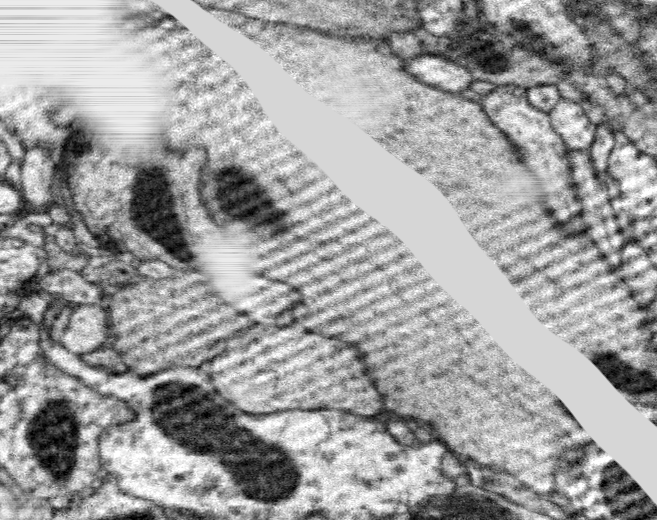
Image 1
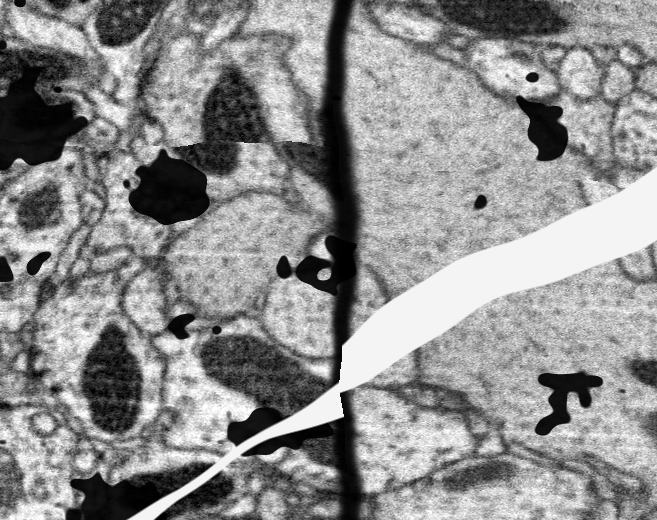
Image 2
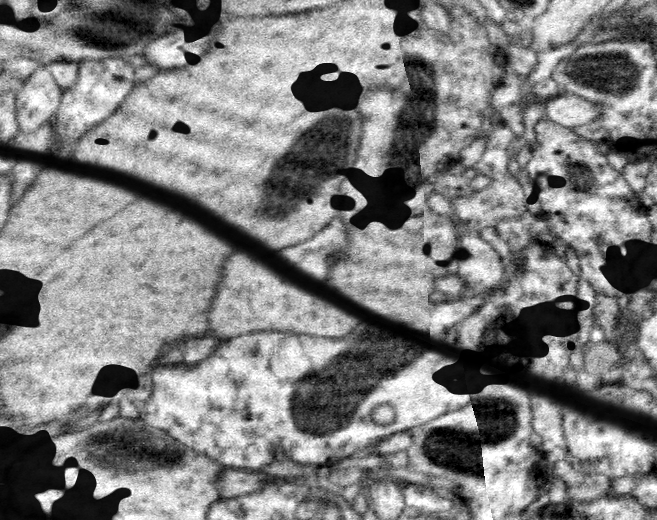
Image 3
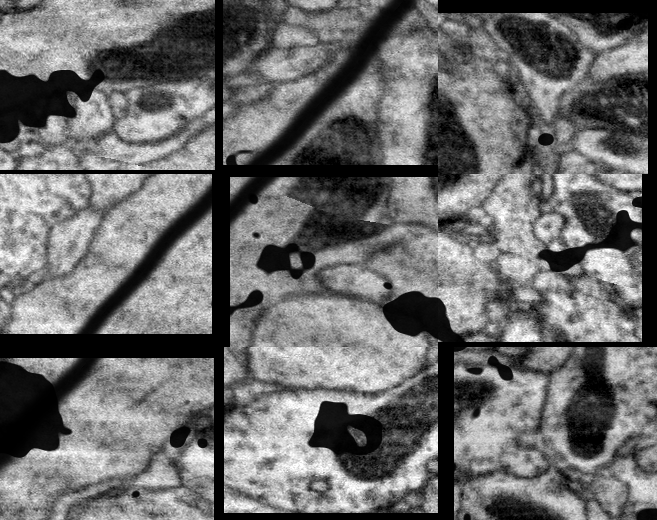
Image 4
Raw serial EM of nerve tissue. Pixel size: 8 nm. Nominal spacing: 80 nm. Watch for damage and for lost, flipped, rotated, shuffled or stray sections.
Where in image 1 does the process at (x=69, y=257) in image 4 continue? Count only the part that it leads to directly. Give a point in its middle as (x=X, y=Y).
(x=642, y=279)

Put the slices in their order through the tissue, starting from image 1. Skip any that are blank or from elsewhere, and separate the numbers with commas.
1, 3, 2, 4

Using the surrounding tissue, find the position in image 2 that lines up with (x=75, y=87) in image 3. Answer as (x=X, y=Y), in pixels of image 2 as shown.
(x=543, y=70)

